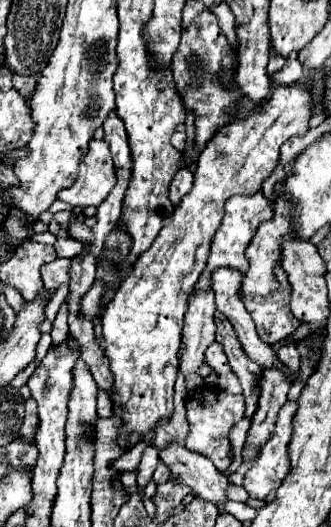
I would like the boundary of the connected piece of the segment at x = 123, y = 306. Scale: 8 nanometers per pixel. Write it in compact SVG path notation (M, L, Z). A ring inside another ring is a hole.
M302 85L296 87L276 87L268 101L256 107L248 117L232 121L216 131L216 135L206 143L204 153L200 153L194 171L194 185L182 197L180 205L174 209L172 217L164 219L164 227L158 233L152 249L140 255L136 261L136 269L122 281L112 301L106 305L102 315L104 327L104 345L106 357L110 359L110 371L114 375L112 383L112 411L122 419L122 427L118 433L118 443L130 449L130 435L138 433L144 437L154 431L156 425L174 413L174 383L178 377L178 349L180 349L180 333L182 333L182 317L186 313L186 293L192 291L200 273L206 267L212 237L222 225L224 205L232 195L252 195L260 191L262 181L274 171L280 163L280 147L294 135L304 135L308 131L308 121L312 115L310 91Z

